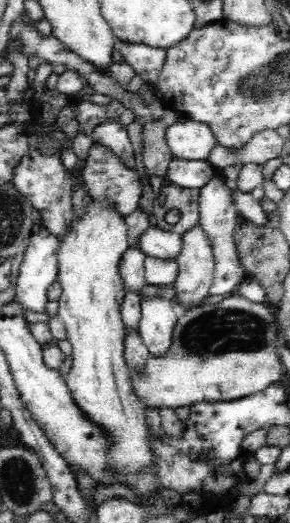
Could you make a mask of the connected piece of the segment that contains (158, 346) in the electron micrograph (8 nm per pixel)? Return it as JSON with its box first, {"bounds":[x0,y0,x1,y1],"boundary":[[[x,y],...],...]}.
{"bounds":[139,299,179,356],"boundary":[[[145,299],[139,302],[142,315],[139,334],[150,356],[164,356],[172,345],[174,325],[179,314],[168,299]]]}

